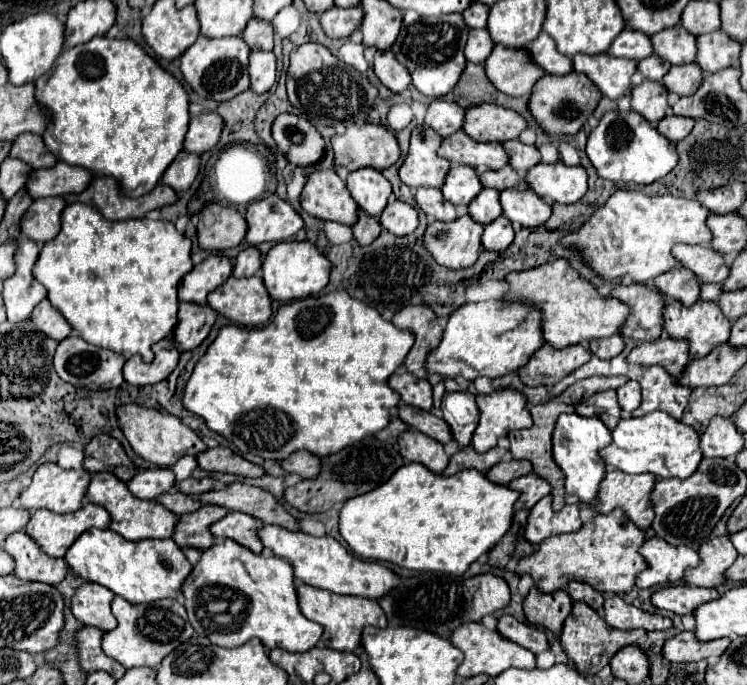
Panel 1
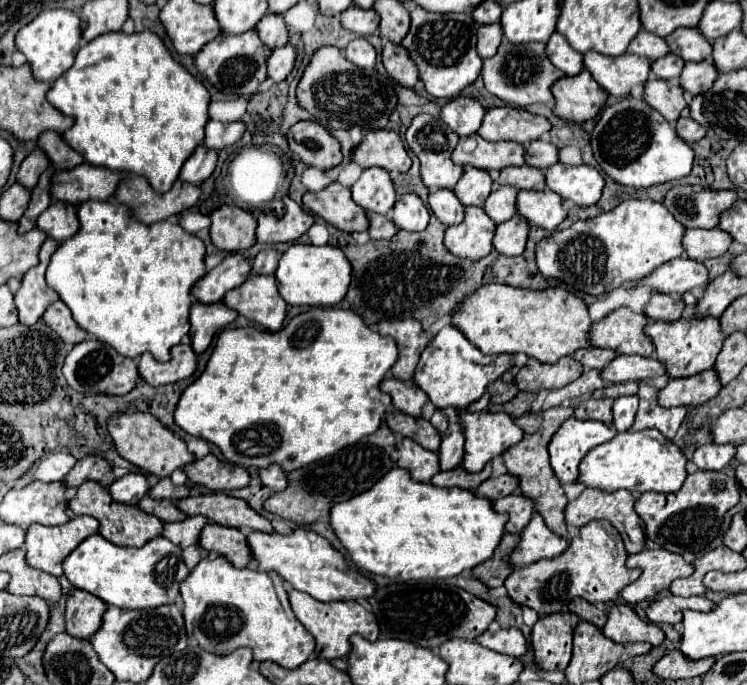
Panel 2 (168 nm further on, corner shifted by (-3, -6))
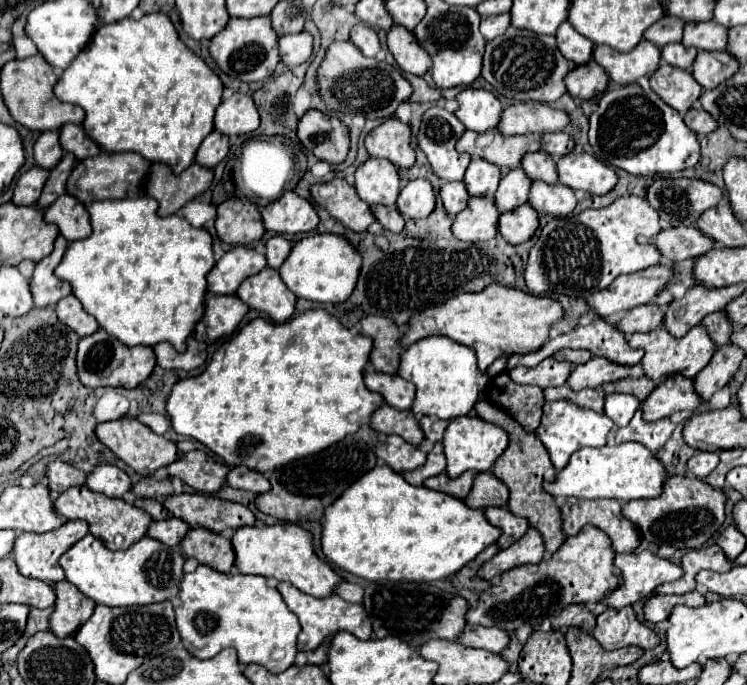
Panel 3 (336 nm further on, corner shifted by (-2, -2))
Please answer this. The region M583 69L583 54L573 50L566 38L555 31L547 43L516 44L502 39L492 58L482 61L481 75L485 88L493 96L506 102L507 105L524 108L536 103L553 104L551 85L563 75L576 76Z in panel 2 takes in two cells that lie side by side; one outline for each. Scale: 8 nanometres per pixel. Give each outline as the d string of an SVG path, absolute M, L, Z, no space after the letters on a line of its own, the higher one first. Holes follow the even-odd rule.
M557 31L547 41L545 52L553 66L565 76L576 76L584 69L583 54L573 50L566 38Z
M502 39L492 58L482 61L481 75L487 91L514 107L524 108L536 103L553 104L551 85L562 78L563 73L549 61L545 46L546 43L541 42L516 44Z

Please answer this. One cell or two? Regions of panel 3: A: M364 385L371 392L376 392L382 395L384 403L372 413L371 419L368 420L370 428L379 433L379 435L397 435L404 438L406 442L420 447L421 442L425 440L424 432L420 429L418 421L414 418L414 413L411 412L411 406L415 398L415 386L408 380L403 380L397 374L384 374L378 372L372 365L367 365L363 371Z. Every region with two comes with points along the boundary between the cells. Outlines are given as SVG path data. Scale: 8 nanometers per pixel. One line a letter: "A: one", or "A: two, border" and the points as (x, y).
A: two, border (384, 403), (401, 410), (410, 410)

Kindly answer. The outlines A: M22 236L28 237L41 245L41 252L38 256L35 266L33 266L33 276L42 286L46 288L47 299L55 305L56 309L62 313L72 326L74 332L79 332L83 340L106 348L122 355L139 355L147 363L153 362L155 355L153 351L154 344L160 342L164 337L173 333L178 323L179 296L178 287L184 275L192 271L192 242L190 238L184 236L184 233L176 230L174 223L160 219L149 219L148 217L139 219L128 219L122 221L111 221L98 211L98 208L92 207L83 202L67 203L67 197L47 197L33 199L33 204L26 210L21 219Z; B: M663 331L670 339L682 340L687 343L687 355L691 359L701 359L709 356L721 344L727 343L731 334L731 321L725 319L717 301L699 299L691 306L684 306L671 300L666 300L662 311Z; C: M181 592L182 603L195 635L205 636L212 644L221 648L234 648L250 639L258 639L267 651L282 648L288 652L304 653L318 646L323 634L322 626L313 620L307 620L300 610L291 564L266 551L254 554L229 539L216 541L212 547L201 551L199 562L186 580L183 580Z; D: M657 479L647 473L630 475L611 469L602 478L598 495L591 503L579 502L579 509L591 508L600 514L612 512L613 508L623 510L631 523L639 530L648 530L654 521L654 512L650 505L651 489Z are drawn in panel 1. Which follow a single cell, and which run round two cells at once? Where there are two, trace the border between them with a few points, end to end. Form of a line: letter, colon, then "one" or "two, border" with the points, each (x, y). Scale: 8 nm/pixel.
A: two, border (67, 203), (60, 214), (60, 229), (58, 233), (41, 245)
B: one
C: one
D: one

